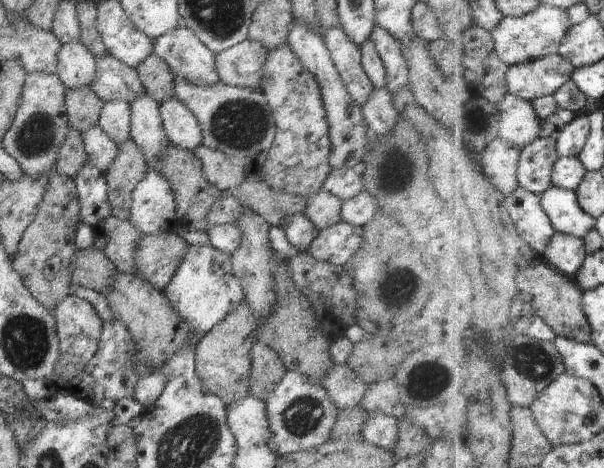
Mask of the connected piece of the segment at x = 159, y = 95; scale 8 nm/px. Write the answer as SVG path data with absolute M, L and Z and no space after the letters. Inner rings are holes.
M155 53L147 56L136 69L144 90L155 102L163 104L176 97L173 73L167 62Z

